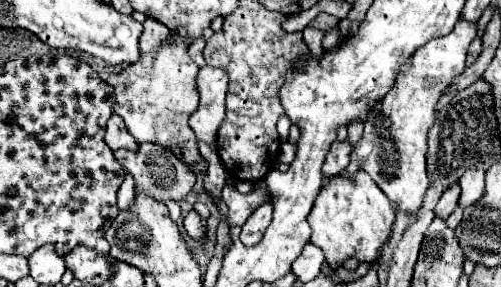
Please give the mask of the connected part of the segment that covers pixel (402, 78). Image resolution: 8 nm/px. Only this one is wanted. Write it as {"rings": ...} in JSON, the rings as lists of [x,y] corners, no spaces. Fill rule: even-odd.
{"rings":[[[459,21],[449,35],[433,39],[413,53],[413,57],[399,69],[393,89],[373,109],[373,113],[369,113],[363,137],[353,147],[351,161],[341,173],[343,177],[351,179],[359,169],[363,169],[397,205],[397,209],[407,215],[417,215],[429,187],[425,171],[425,137],[429,133],[429,125],[435,121],[435,105],[441,99],[443,89],[451,85],[453,77],[463,73],[467,47],[475,39],[475,31],[477,23],[469,25]]]}

